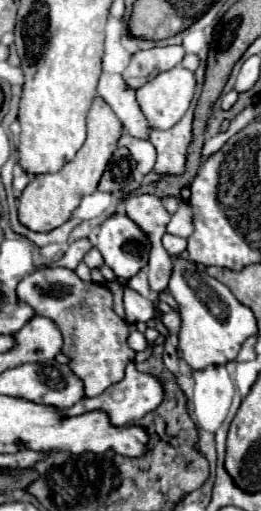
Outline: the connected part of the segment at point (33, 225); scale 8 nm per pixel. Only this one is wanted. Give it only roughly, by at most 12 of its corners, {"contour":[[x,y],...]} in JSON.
{"contour":[[95,99],[87,141],[59,173],[35,175],[19,197],[31,231],[61,227],[117,149],[121,121]]}

